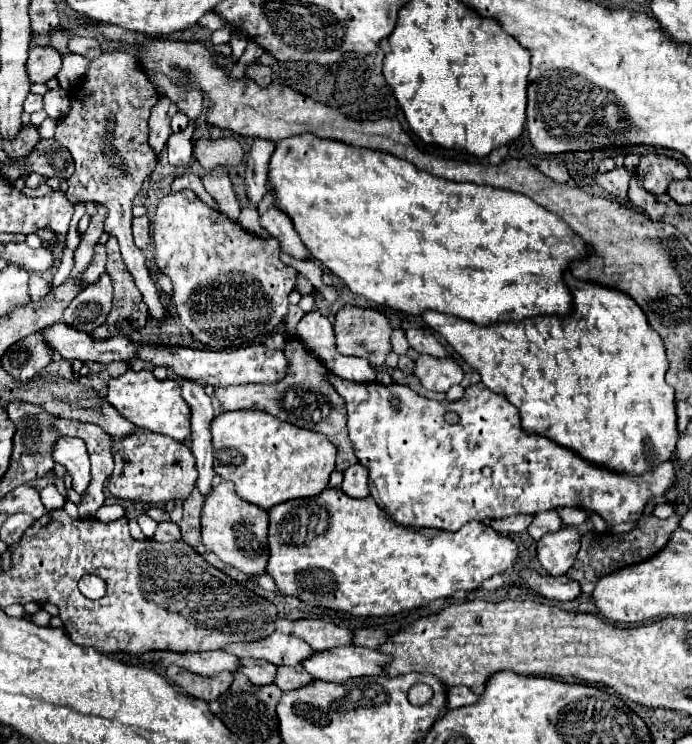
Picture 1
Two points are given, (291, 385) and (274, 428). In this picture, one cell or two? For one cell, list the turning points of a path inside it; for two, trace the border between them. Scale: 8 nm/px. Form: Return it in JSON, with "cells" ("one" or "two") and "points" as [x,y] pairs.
{"cells":"two","points":[[223,410],[258,409],[259,411],[269,413],[273,417],[278,417],[281,421],[292,423],[310,432],[322,433],[322,436],[329,440]]}

